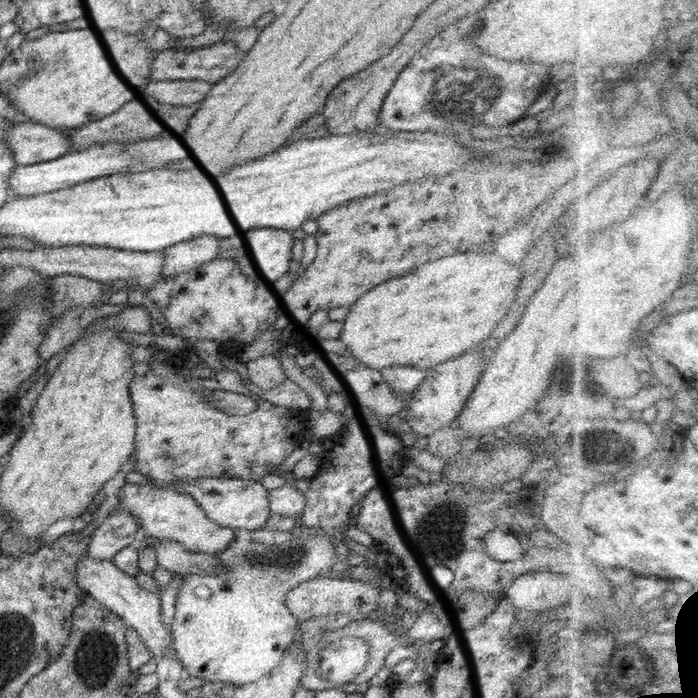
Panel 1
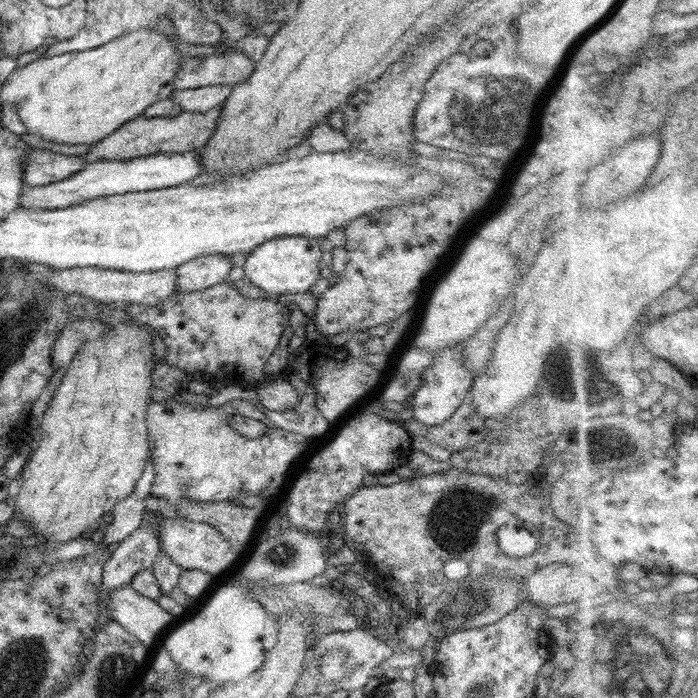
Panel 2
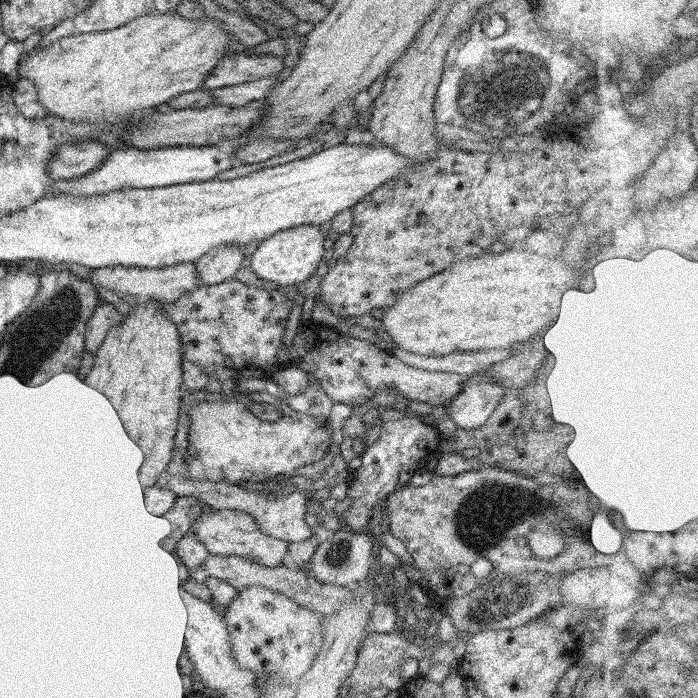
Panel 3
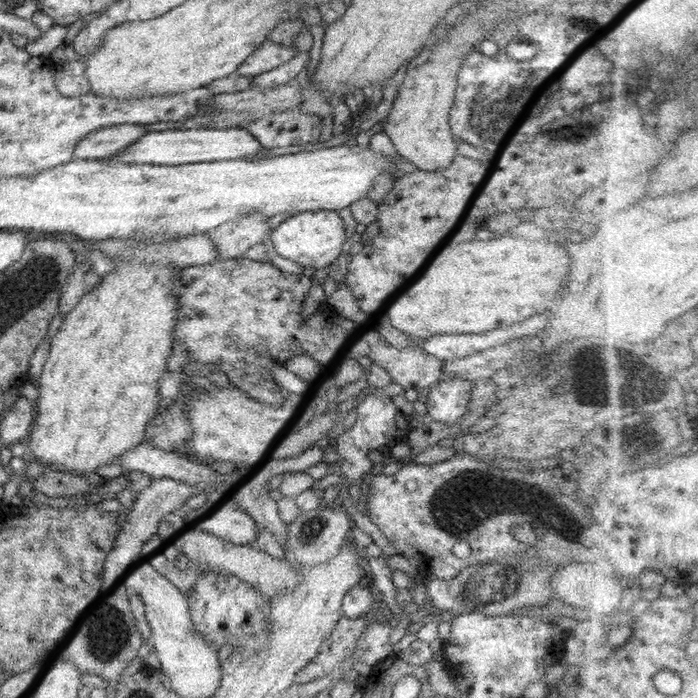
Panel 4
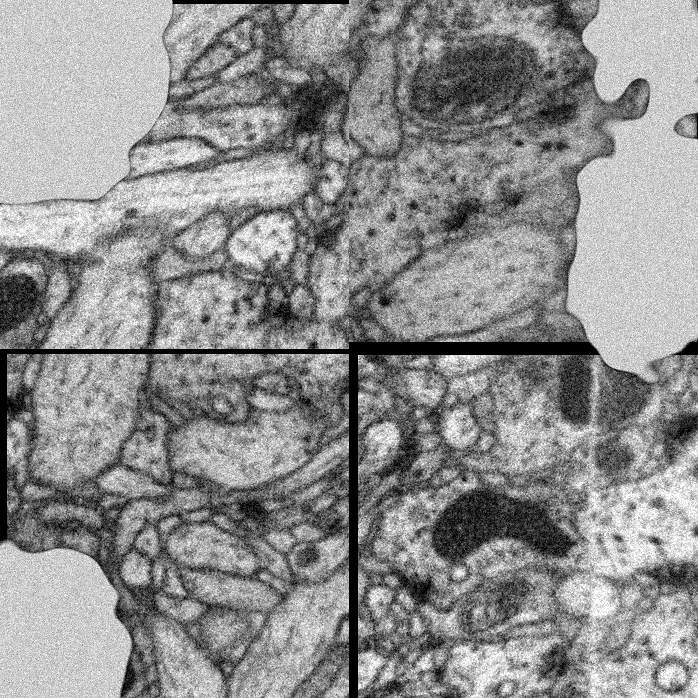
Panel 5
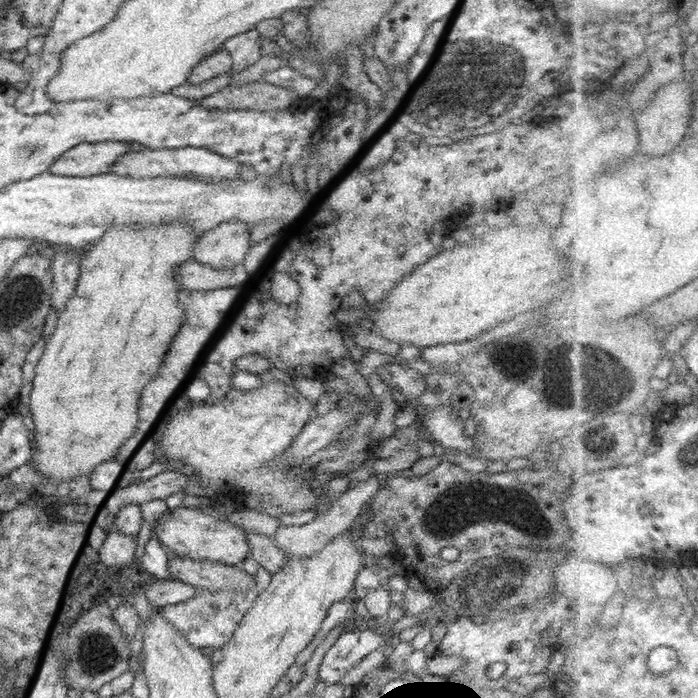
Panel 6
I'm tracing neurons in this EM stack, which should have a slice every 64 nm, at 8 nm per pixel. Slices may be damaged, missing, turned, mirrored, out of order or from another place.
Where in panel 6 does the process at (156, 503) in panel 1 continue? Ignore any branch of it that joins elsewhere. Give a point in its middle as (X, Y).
(194, 533)

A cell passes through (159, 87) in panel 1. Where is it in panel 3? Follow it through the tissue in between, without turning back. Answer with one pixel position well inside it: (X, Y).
(247, 93)

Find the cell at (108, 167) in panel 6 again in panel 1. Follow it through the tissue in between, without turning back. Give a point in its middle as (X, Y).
(30, 144)

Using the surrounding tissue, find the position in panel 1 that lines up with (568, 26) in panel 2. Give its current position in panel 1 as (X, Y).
(545, 12)

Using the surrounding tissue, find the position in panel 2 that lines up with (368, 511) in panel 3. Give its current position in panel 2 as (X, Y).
(325, 508)

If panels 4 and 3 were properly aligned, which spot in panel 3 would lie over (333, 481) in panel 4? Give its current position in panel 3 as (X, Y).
(359, 501)

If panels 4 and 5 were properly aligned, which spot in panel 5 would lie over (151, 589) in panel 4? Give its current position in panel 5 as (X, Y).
(153, 627)

